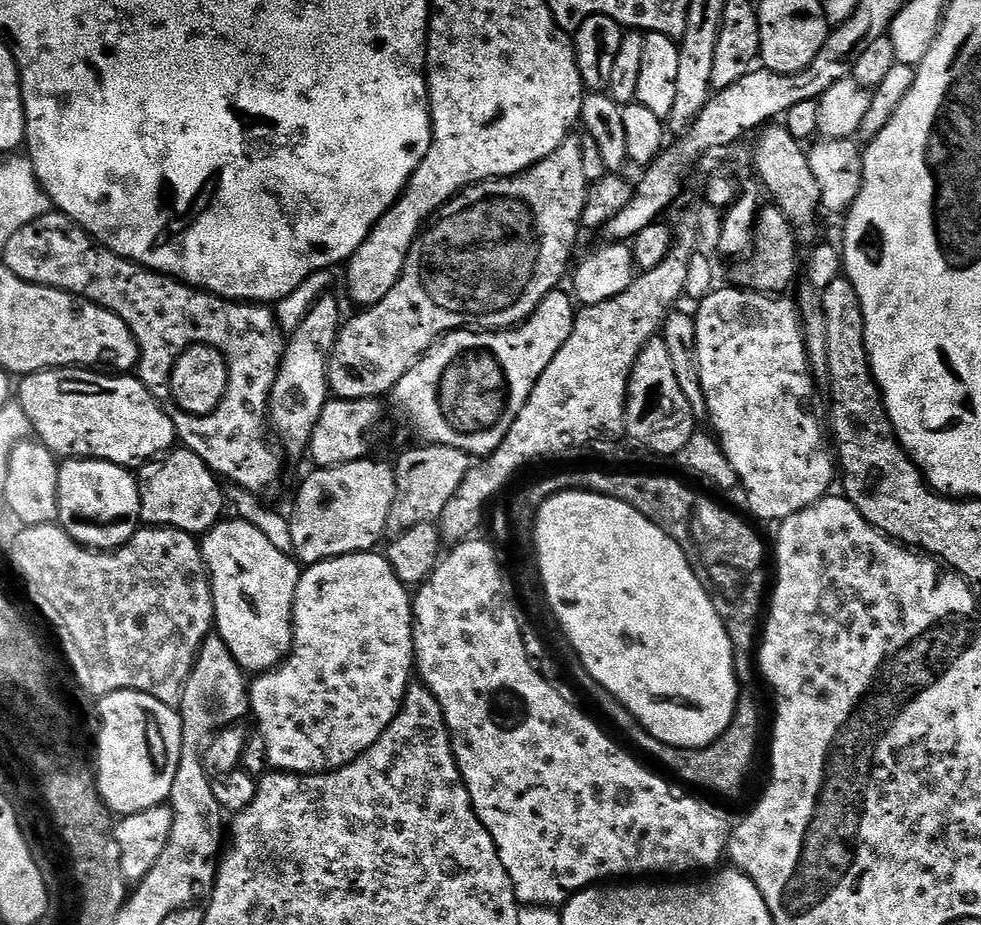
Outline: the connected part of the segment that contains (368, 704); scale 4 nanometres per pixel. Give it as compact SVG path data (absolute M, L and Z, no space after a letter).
M379 551L355 552L345 556L332 556L317 564L307 565L301 571L296 597L292 603L292 650L284 658L283 664L271 668L269 672L261 672L251 681L248 702L251 715L256 715L258 734L266 742L268 763L278 772L297 772L299 776L313 776L316 772L333 772L336 768L349 764L358 758L390 726L394 720L404 696L408 693L408 685L414 676L416 651L412 637L412 602L409 585L404 584L390 566L387 555Z

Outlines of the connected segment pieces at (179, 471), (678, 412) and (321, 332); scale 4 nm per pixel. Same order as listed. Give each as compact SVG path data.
M173 447L155 460L139 465L135 473L140 499L140 518L153 528L173 528L200 538L215 524L219 524L224 512L224 492L215 472L190 449Z
M663 338L649 340L636 355L632 375L628 377L628 401L624 403L624 431L627 439L641 449L649 448L656 456L675 458L692 433L697 431L697 421L691 416L692 407L678 386L678 378L674 378L674 365L670 363L666 342Z
M332 294L321 296L296 331L291 333L284 356L280 359L280 369L267 399L268 418L279 447L292 456L303 457L307 453L310 434L314 434L314 426L318 426L318 414L322 414L322 406L326 406L330 398L328 358L332 355L341 327L339 302Z

